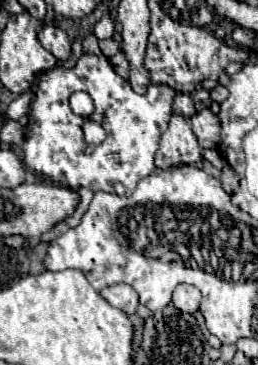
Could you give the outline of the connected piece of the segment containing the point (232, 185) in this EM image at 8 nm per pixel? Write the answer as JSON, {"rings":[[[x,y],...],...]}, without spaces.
{"rings":[[[225,165],[223,169],[221,169],[221,183],[223,183],[223,189],[231,195],[231,193],[235,193],[237,189],[239,189],[239,177],[237,177],[237,173],[229,167],[229,165]]]}

